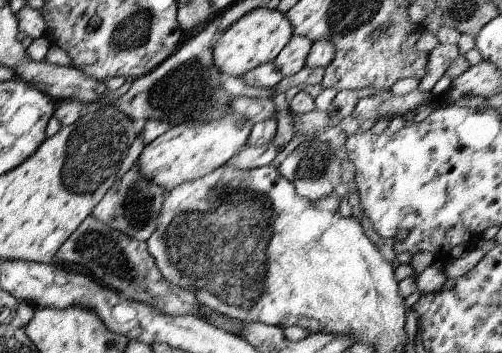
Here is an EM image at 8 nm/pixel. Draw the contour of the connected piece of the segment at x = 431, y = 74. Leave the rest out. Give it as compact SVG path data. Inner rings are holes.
M439 44L427 55L427 67L425 67L425 77L420 79L419 91L431 92L433 86L457 57L459 57L459 47L457 44Z

